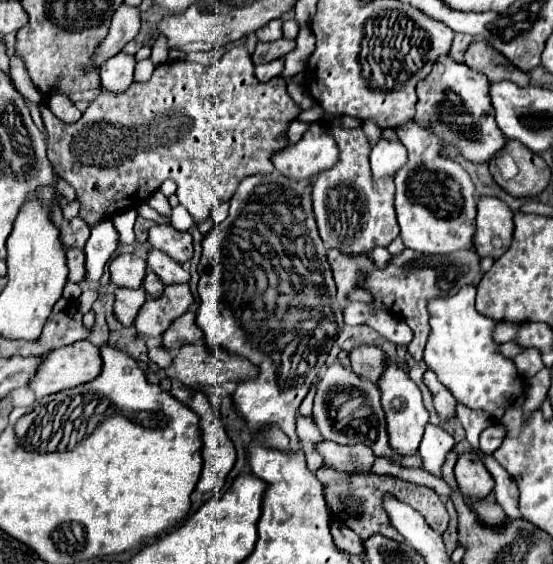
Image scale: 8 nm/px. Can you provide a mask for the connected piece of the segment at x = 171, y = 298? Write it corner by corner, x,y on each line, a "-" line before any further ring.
186,283
182,285
168,285
158,299
148,299
140,313
138,319
134,321
134,327
138,335
146,337
162,337
162,331
170,327
174,319
184,315
194,303
194,297
188,289

